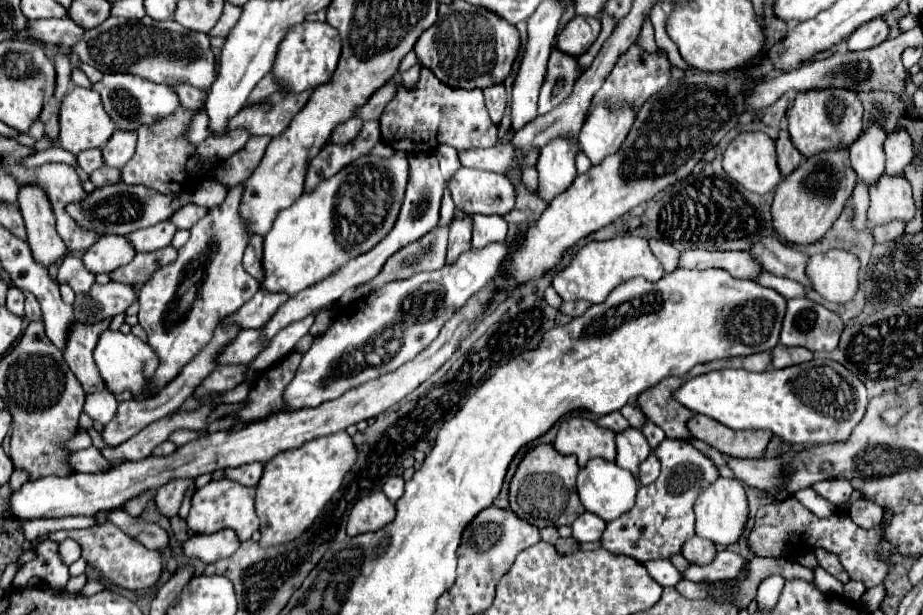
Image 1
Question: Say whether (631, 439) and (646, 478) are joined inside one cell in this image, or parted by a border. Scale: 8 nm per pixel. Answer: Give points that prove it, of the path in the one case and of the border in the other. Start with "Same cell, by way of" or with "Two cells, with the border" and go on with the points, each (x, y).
Two cells, with the border (637, 477), (639, 476), (640, 464), (643, 464), (644, 460), (647, 460), (648, 456), (653, 451)

